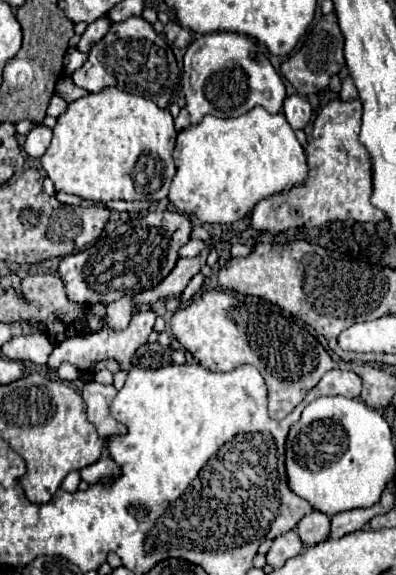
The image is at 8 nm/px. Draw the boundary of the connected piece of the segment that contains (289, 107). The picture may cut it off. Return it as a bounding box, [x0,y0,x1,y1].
[282,94,312,130]

